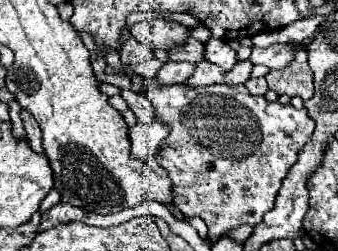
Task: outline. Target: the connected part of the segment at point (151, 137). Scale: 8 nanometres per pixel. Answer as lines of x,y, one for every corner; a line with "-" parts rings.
153,121
153,123
137,123
135,127
129,129
129,137
131,137
131,151
135,157
145,159
147,155
157,155
161,149
161,141
165,141
165,137
169,135
167,127
161,125
161,121

